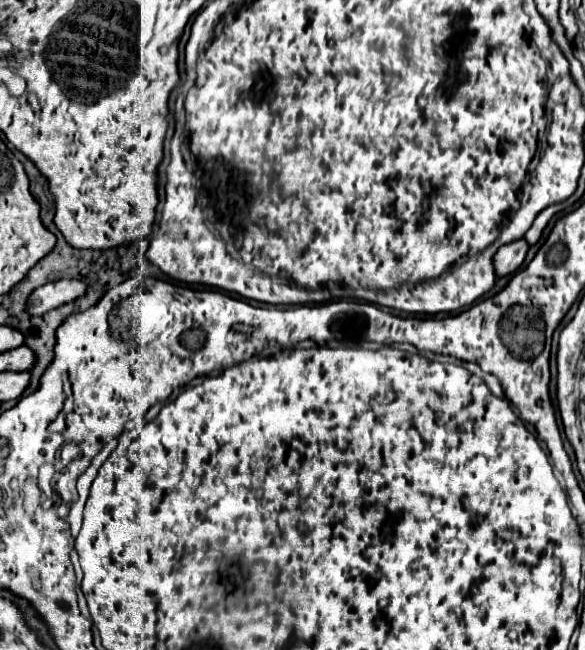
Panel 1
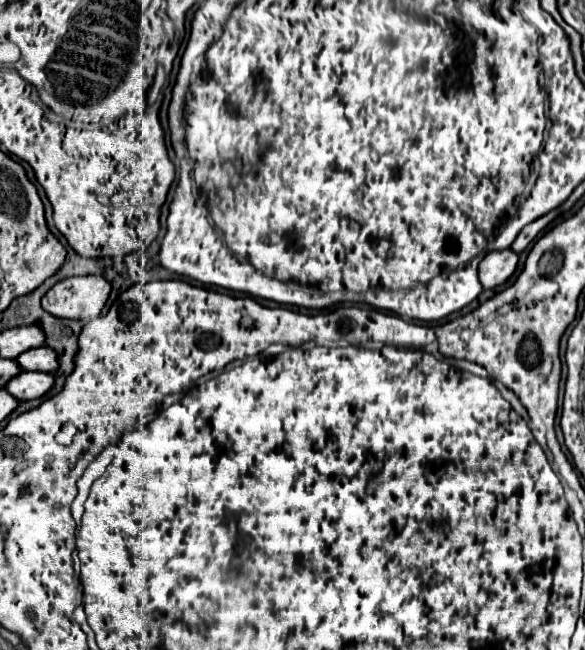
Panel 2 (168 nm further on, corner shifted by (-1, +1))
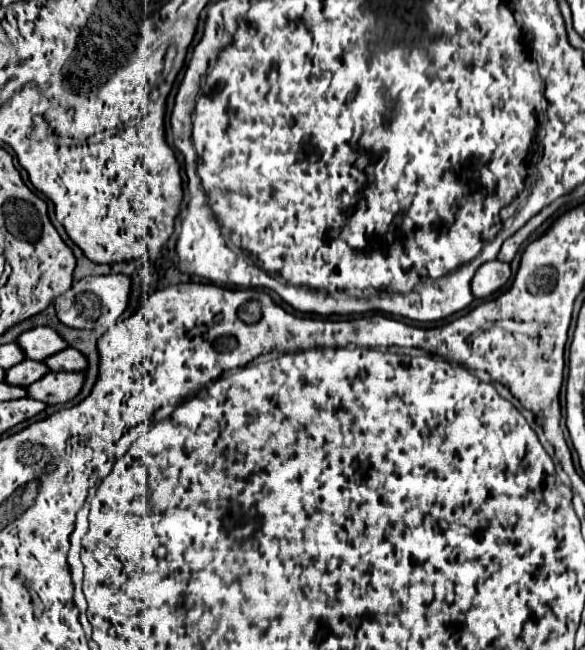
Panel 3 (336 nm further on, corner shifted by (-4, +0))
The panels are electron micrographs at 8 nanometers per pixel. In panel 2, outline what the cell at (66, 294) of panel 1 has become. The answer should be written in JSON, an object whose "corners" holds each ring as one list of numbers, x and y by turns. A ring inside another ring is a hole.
{"corners":[[75,276,55,284,43,298,43,308,69,320,93,320,101,314,111,294,111,284,103,276]]}

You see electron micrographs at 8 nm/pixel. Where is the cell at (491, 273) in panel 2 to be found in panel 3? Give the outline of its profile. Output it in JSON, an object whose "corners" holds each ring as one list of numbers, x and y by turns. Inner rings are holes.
{"corners":[[500,259,488,261,478,267,476,277,472,279,472,291,476,293,478,299,484,299,484,297,492,295,494,291,502,289,508,283,510,275,512,275,512,271,510,271,508,263,504,263]]}

